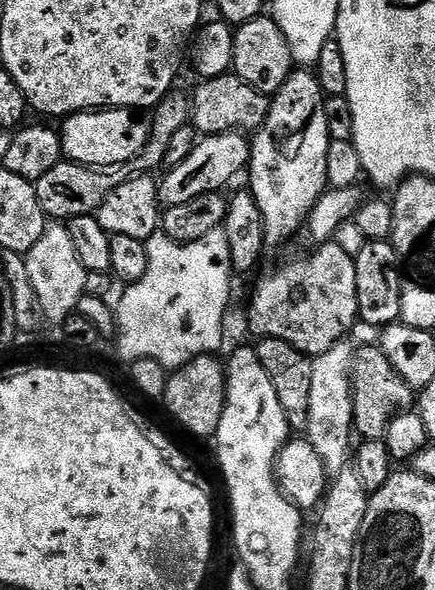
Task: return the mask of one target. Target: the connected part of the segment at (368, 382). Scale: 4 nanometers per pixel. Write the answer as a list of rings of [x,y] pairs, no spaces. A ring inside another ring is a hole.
[[[358,346],[353,353],[353,430],[362,440],[384,440],[387,425],[396,415],[403,415],[410,410],[415,403],[414,388],[409,387],[405,381],[393,369],[387,357],[382,353],[380,346]]]

